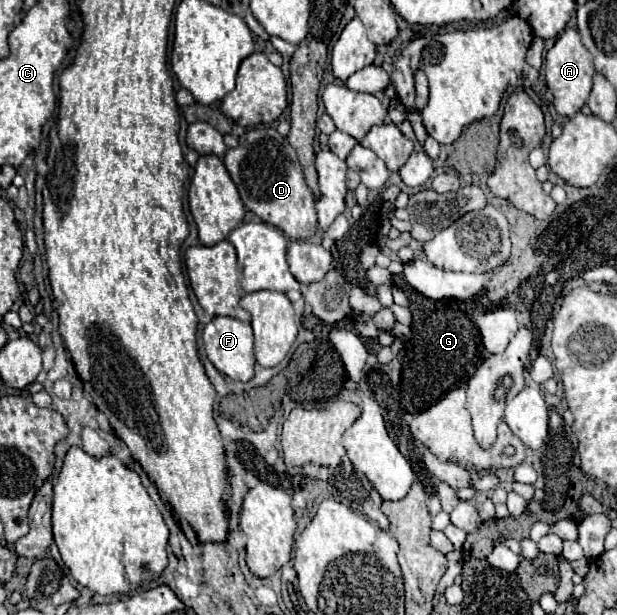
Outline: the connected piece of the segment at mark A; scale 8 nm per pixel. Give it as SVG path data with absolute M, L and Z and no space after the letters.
M565 28L559 34L557 42L553 44L553 48L545 56L545 80L547 80L549 90L555 96L553 106L555 106L557 114L571 118L583 108L583 104L587 102L589 92L591 92L593 74L595 74L593 58L589 54L589 50L583 46L579 32L573 30L573 28Z

